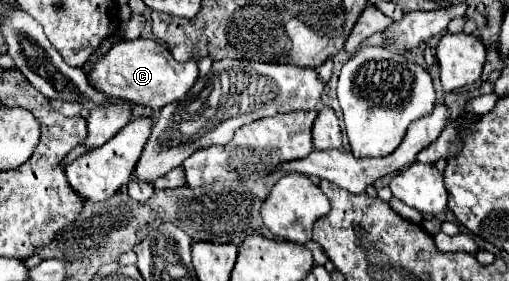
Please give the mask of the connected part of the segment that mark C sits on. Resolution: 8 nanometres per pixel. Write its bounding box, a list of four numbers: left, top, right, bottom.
[86,38,198,110]

